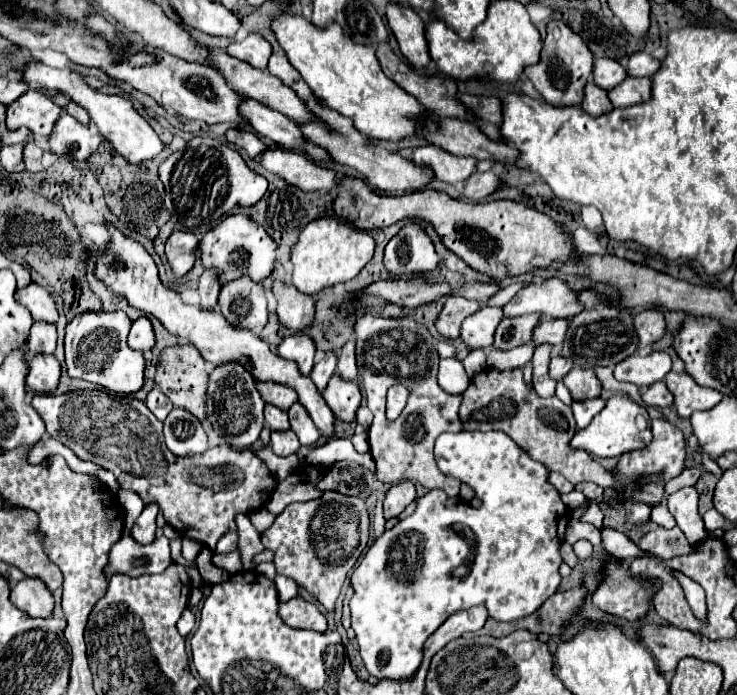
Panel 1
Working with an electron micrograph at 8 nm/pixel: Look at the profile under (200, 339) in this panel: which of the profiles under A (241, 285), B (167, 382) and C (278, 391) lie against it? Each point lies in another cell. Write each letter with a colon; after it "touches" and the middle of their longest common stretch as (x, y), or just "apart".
A: touches (236, 325)
B: touches (199, 353)
C: touches (282, 384)

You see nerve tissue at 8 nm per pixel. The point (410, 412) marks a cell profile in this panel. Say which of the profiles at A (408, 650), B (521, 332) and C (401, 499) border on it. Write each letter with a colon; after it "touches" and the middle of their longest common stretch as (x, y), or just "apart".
A: touches (435, 458)
B: apart
C: touches (404, 481)

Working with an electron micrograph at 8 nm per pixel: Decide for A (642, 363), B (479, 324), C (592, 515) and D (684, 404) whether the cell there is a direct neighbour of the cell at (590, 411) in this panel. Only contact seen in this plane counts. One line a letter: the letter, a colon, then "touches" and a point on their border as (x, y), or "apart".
A: apart
B: apart
C: apart
D: apart

